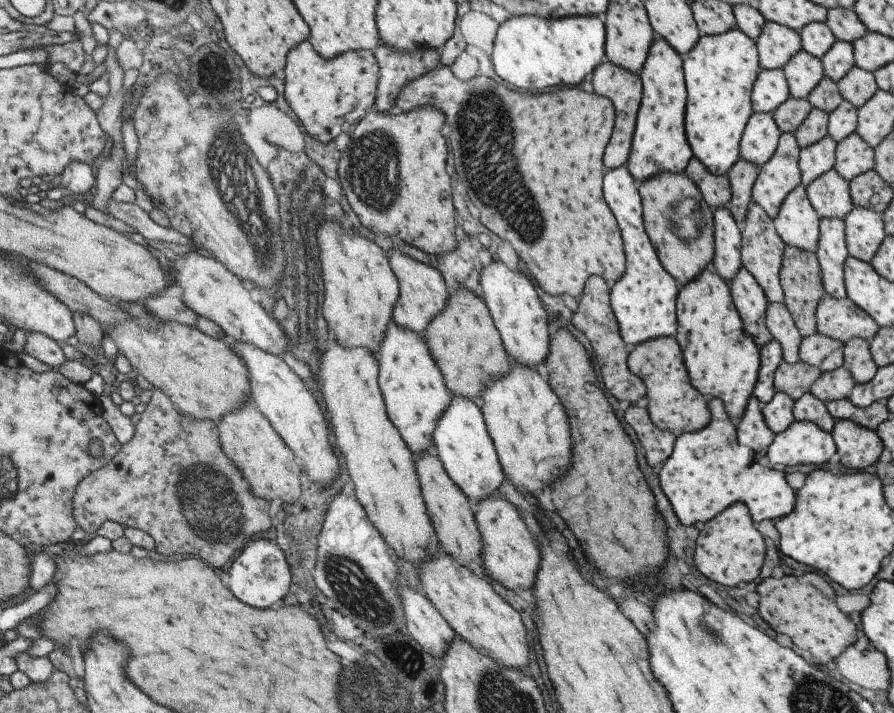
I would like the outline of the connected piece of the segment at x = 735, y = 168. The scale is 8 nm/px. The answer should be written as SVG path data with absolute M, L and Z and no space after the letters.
M738 158L727 172L730 199L725 206L739 225L752 202L751 191L757 173L758 168L752 162L741 158Z

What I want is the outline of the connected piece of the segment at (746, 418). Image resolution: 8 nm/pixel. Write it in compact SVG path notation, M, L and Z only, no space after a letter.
M751 395L736 426L736 439L740 445L754 452L755 460L766 454L766 448L773 440L774 432L765 424L761 403Z

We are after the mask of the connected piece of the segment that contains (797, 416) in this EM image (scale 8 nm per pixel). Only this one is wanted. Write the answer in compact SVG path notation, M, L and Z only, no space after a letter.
M809 391L794 400L792 415L795 421L816 424L817 427L828 433L837 421L827 412L825 403L815 398Z

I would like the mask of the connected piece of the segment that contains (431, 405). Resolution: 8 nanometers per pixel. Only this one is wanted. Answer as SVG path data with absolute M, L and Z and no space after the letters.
M393 321L389 322L385 331L385 336L379 345L376 355L378 363L378 387L381 390L388 419L397 429L403 442L407 445L413 458L421 453L433 452L432 432L443 411L451 402L452 394L447 390L439 372L437 365L431 358L430 352L426 347L426 342L417 333L404 329L396 325Z

